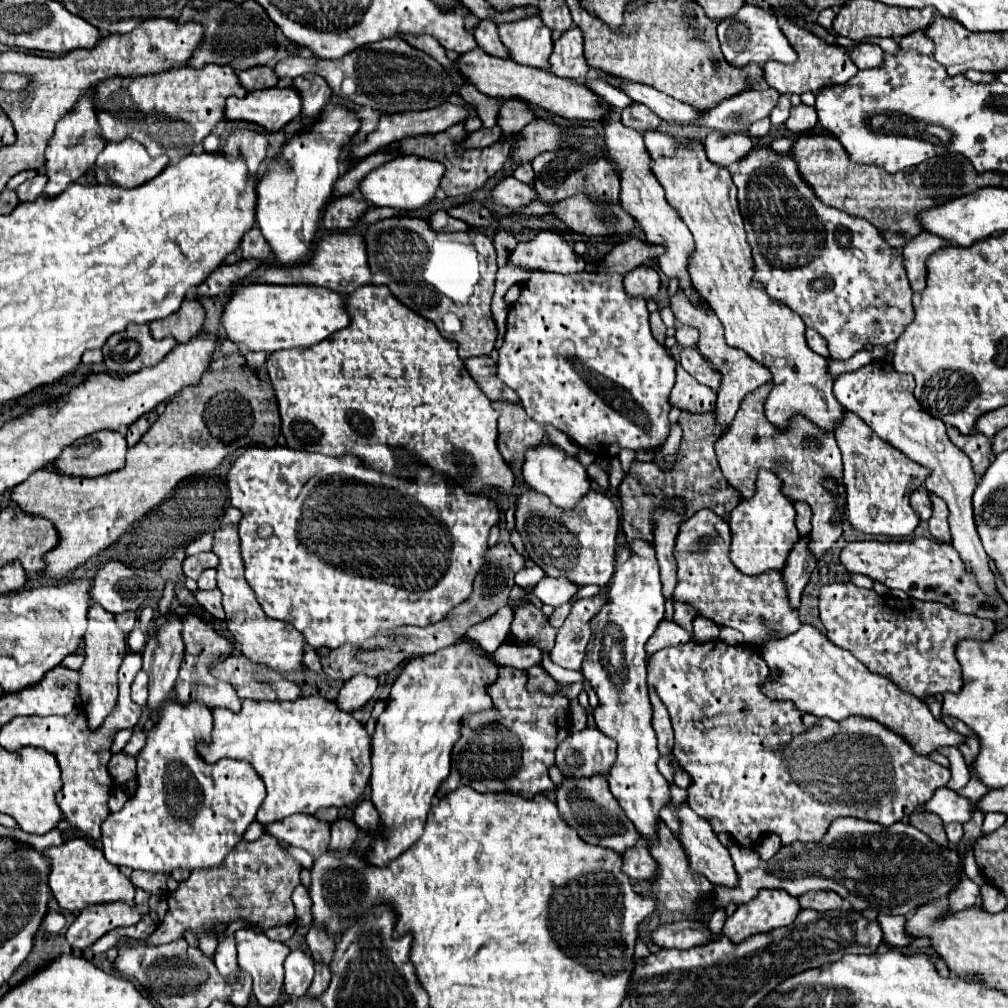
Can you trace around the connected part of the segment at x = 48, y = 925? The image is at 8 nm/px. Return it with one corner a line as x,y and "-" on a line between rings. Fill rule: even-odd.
50,909
48,917
44,917
42,921
42,929
48,933
58,933
64,929
64,925
66,925
66,917
60,909

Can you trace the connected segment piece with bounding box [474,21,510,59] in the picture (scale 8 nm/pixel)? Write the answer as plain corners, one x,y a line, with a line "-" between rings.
482,21
480,27
474,31
474,37
476,37
478,47
484,49
488,55
494,55
494,57
500,57
500,59
510,59
508,49
504,49
504,43
500,41
496,23

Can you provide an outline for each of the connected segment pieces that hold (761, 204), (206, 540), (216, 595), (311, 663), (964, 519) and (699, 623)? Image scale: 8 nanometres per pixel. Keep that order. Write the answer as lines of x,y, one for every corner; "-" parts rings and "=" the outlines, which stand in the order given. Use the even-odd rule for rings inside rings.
768,147
752,149
738,161
734,185
738,187
740,213
746,223
748,243
756,263
756,281
768,289
770,297
796,311
806,327
816,329
826,339
832,361
846,361
868,343
890,345
900,337
904,327
912,321
912,289
908,285
900,249
890,247
872,223
816,201
816,195
802,181
790,153
776,153
-
794,217
800,217
800,221
808,219
812,231
806,231
=
204,533
200,536
200,539
196,539
192,545
186,547
186,555
196,555
196,553
202,553
202,551
211,551
213,544
213,533
=
218,589
212,591
198,591
196,593
198,603
214,617
214,619
224,619
224,609
222,609
222,593
=
308,644
304,646
303,661
309,670
311,669
311,671
317,674
323,673
322,665
320,663
320,659
317,655
317,652
=
878,359
860,367
858,371
840,375
834,383
834,397
846,411
862,417
862,421
868,427
872,427
884,441
904,451
904,455
908,455
912,461
932,469
932,477
926,479
924,487
946,501
950,509
950,531
956,551
966,561
970,573
974,573
974,577
978,579
982,591
994,595
996,593
994,575
988,567
988,555
978,537
972,513
972,495
978,485
976,475
972,471
968,457
964,457
964,453
956,449
956,445
948,439
944,423
928,415
916,401
914,377
894,371
890,361
=
696,617
694,619
694,637
700,637
700,643
706,643
706,641
716,641
718,639
718,633
720,633
720,627
714,623
714,621
708,621
704,617

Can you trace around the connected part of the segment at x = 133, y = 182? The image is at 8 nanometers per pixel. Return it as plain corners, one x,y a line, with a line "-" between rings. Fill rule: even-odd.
124,139
120,143
106,143
96,159
96,181
102,185
138,187
154,179
168,167
168,157
150,157
142,143

